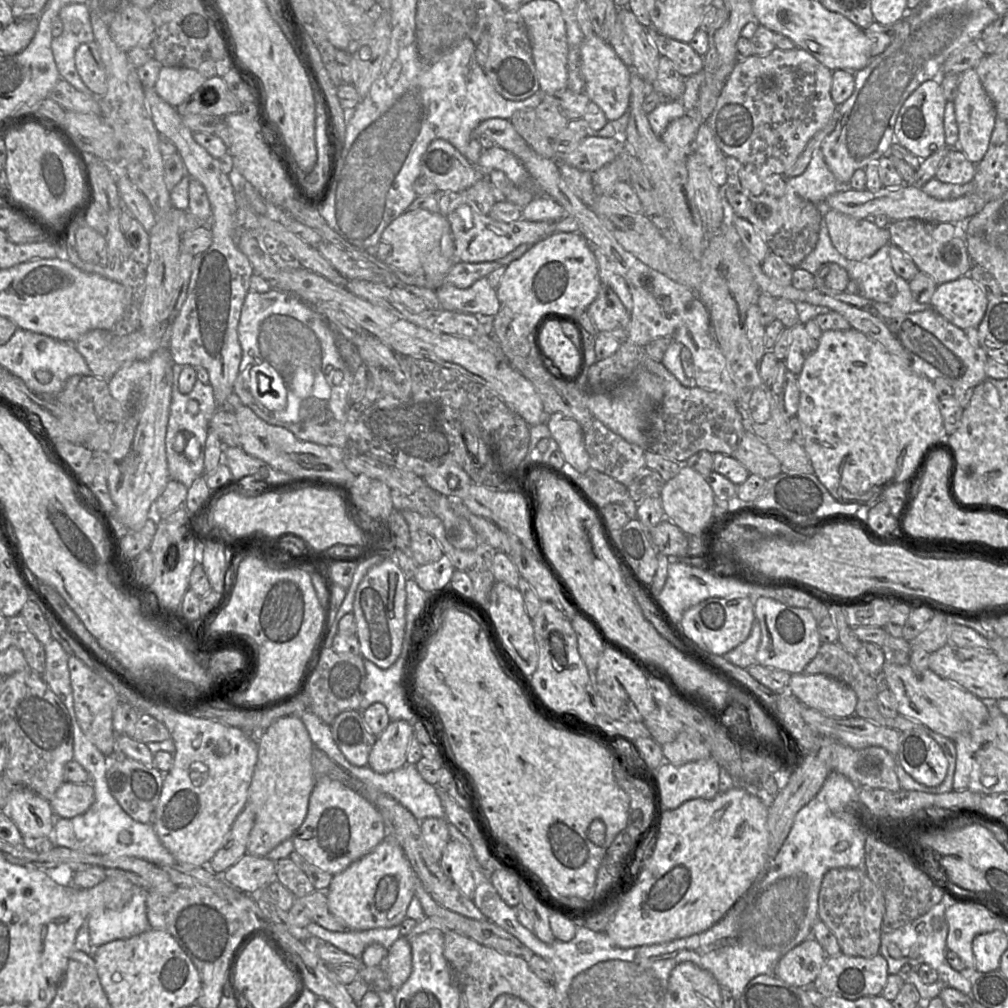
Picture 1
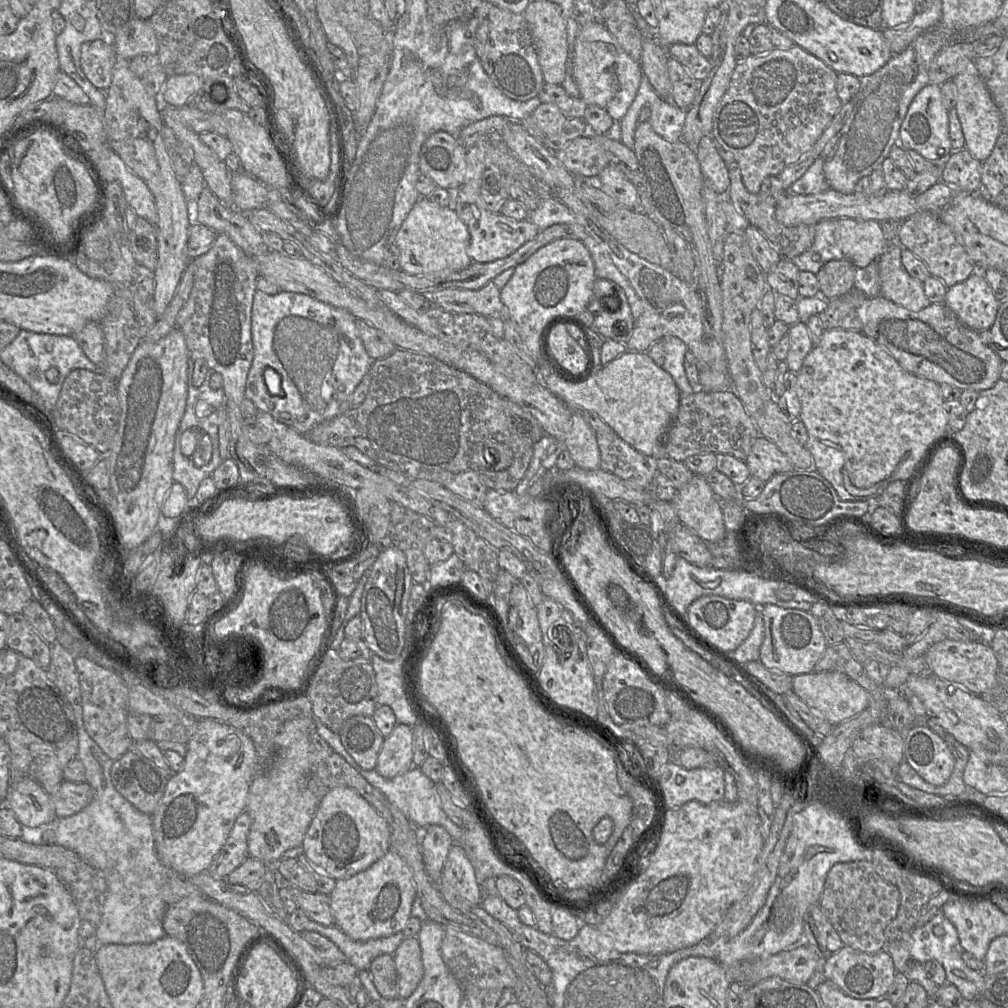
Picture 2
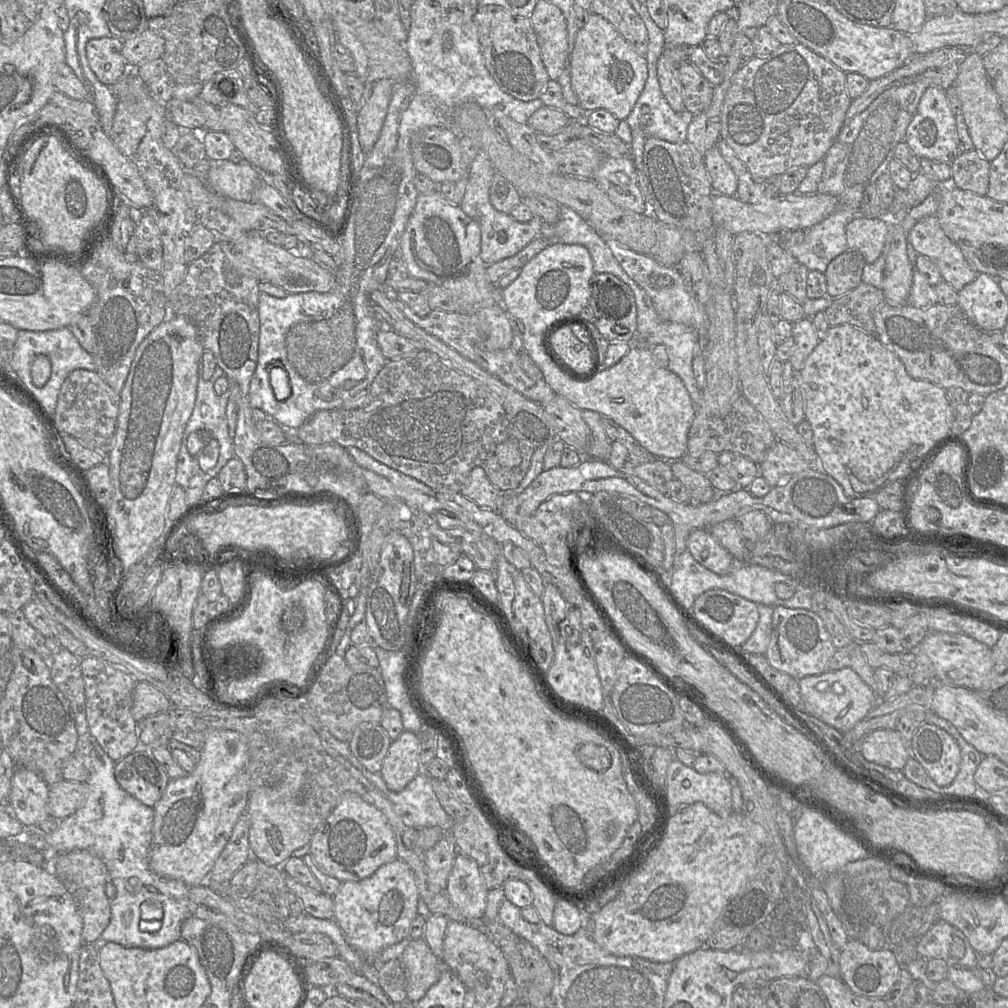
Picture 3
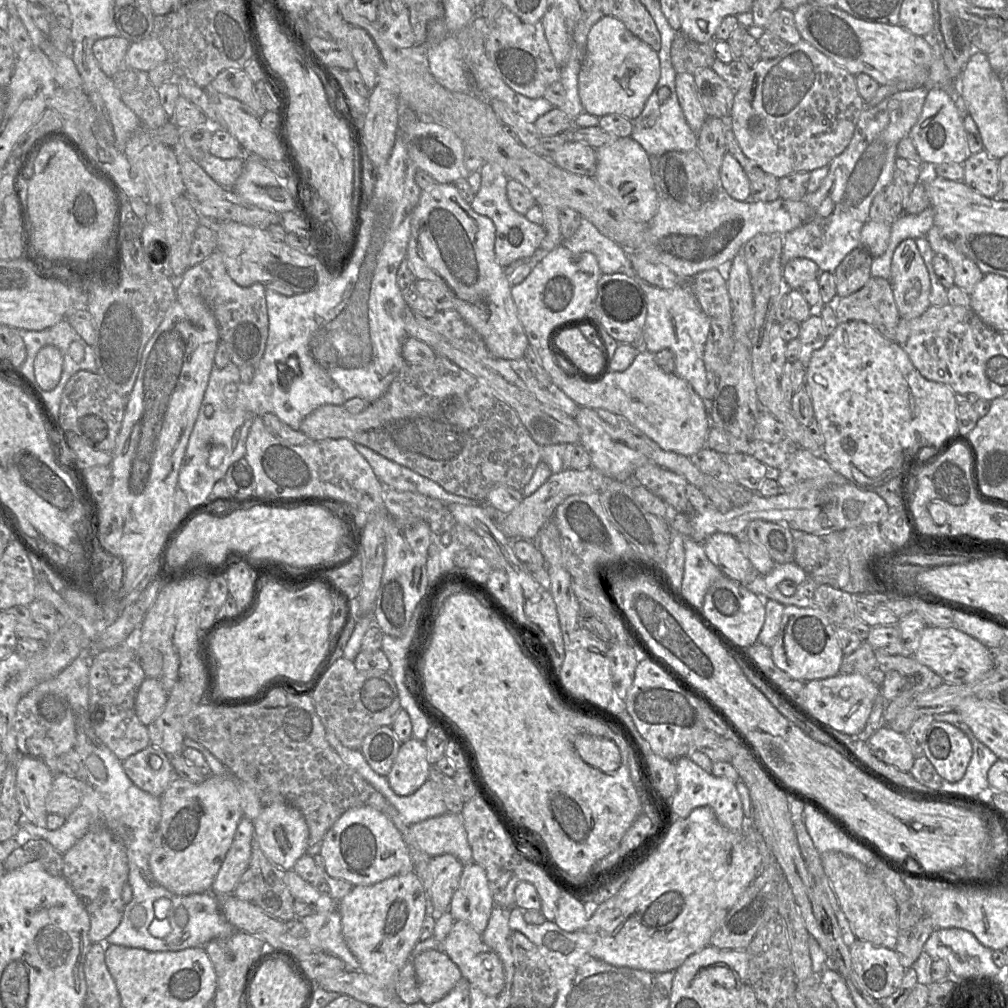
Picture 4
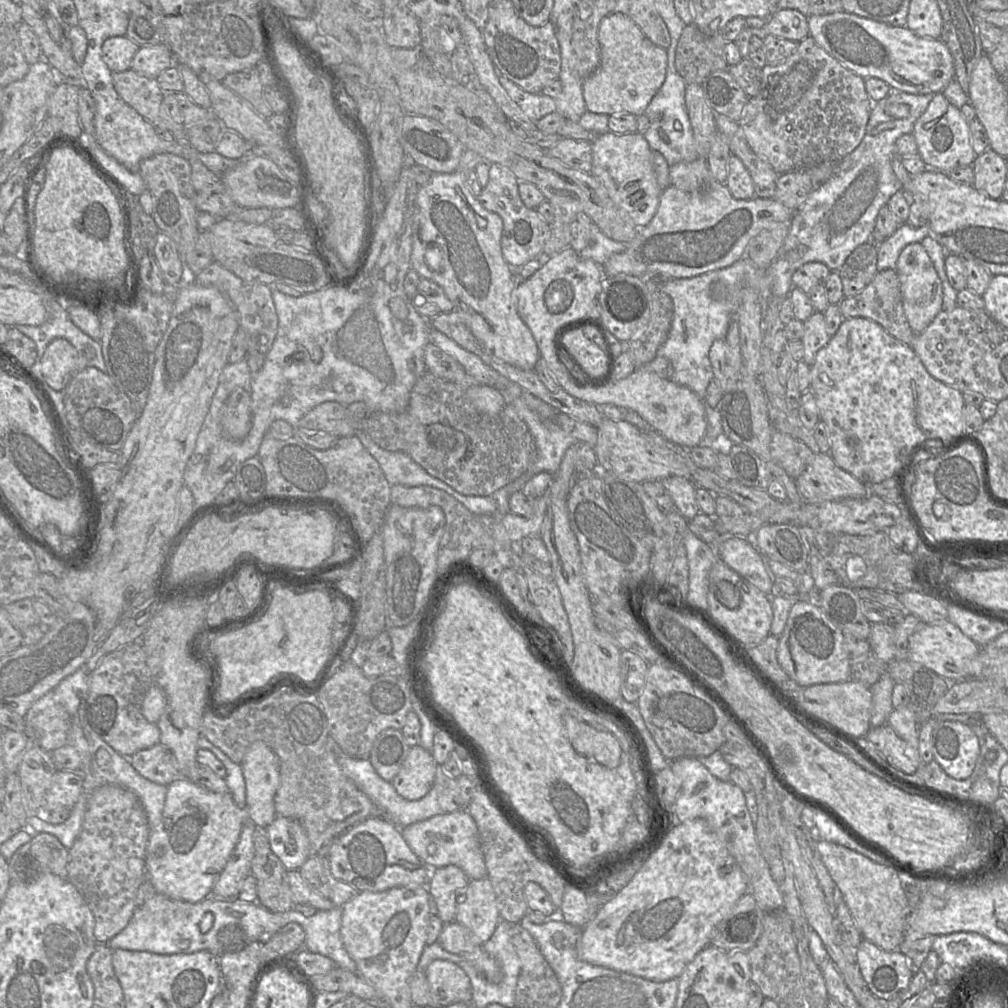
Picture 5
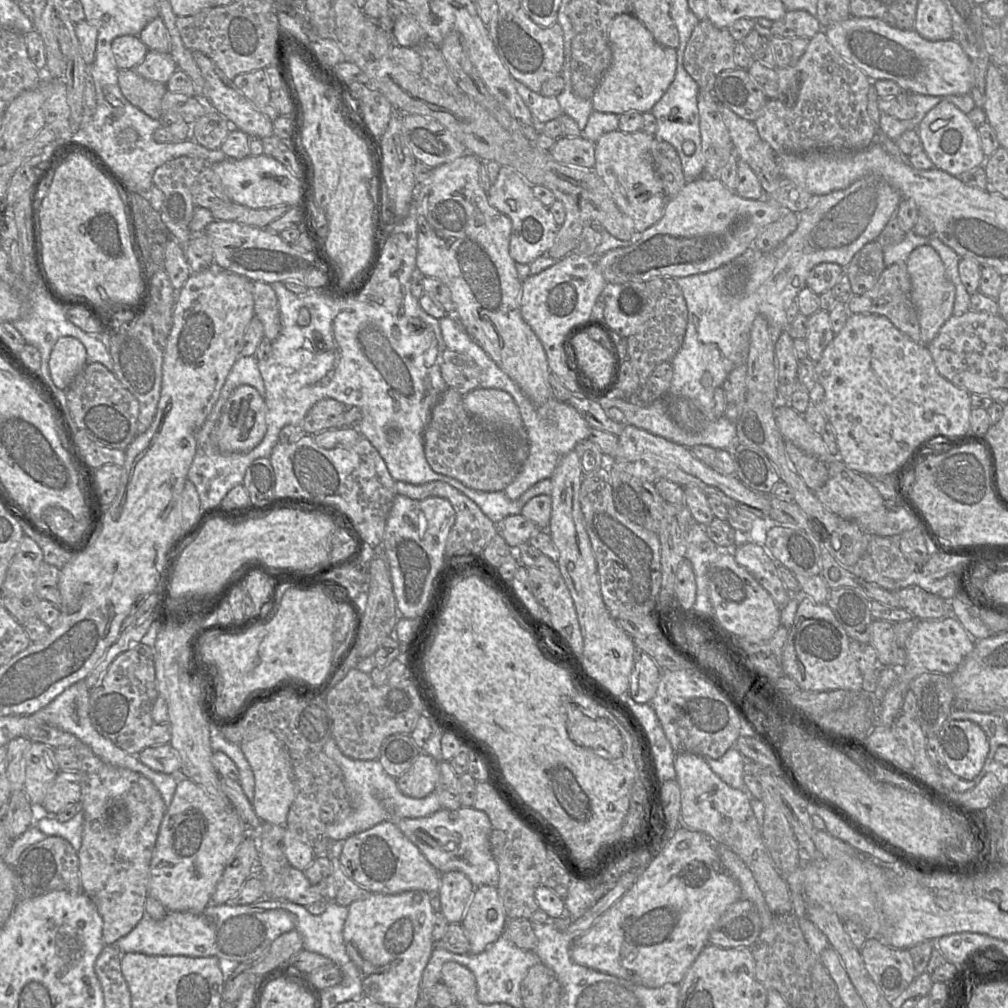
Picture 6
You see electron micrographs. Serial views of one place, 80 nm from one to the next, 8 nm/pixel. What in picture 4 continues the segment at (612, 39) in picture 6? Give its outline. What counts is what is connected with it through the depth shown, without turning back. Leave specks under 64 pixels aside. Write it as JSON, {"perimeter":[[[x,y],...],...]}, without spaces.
{"perimeter":[[[604,16],[592,26],[586,49],[586,56],[578,74],[578,92],[584,111],[599,117],[616,113],[630,120],[636,119],[660,78],[658,51],[640,40],[627,29],[622,21],[613,16]]]}

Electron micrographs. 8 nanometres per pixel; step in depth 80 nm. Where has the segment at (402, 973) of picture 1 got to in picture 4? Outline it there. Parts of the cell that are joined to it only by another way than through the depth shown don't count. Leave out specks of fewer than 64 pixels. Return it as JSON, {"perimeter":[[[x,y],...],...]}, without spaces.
{"perimeter":[[[427,950],[413,959],[420,1002],[430,1005],[445,997],[462,980],[457,965],[443,952]]]}

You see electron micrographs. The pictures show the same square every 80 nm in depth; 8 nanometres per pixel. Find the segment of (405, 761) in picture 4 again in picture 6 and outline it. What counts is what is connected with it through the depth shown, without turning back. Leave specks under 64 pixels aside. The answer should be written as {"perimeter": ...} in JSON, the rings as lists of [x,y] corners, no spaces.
{"perimeter":[[[422,751],[410,768],[396,779],[396,784],[404,795],[424,798],[435,790],[437,781],[438,761]]]}

